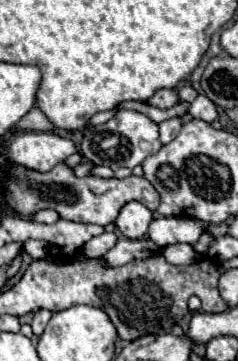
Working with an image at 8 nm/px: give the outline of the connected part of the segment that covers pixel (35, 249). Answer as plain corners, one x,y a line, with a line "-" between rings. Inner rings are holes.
26,240
24,246
22,246
22,252
26,252
30,258
38,260
38,258
44,258
46,256
46,242
40,242
40,240

